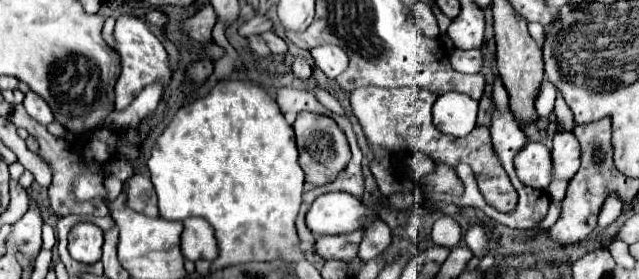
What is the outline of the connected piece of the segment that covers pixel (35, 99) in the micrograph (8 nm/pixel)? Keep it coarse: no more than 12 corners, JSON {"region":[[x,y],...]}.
{"region":[[26,93],[24,107],[38,123],[48,125],[54,115],[48,103],[36,95]]}

